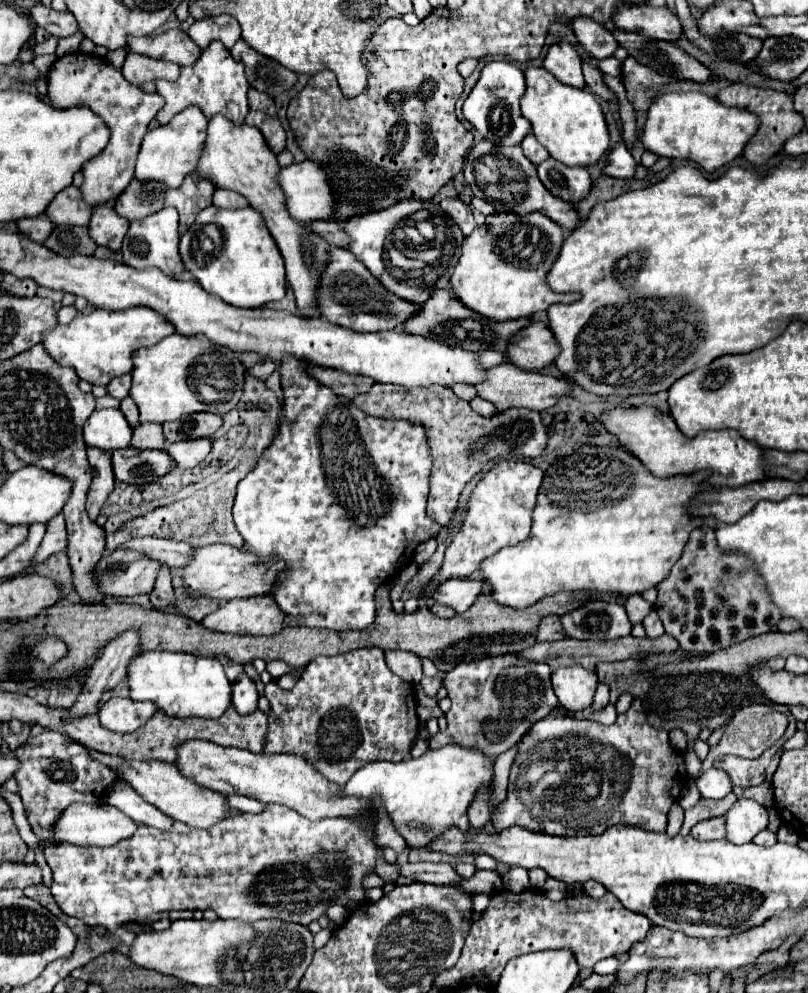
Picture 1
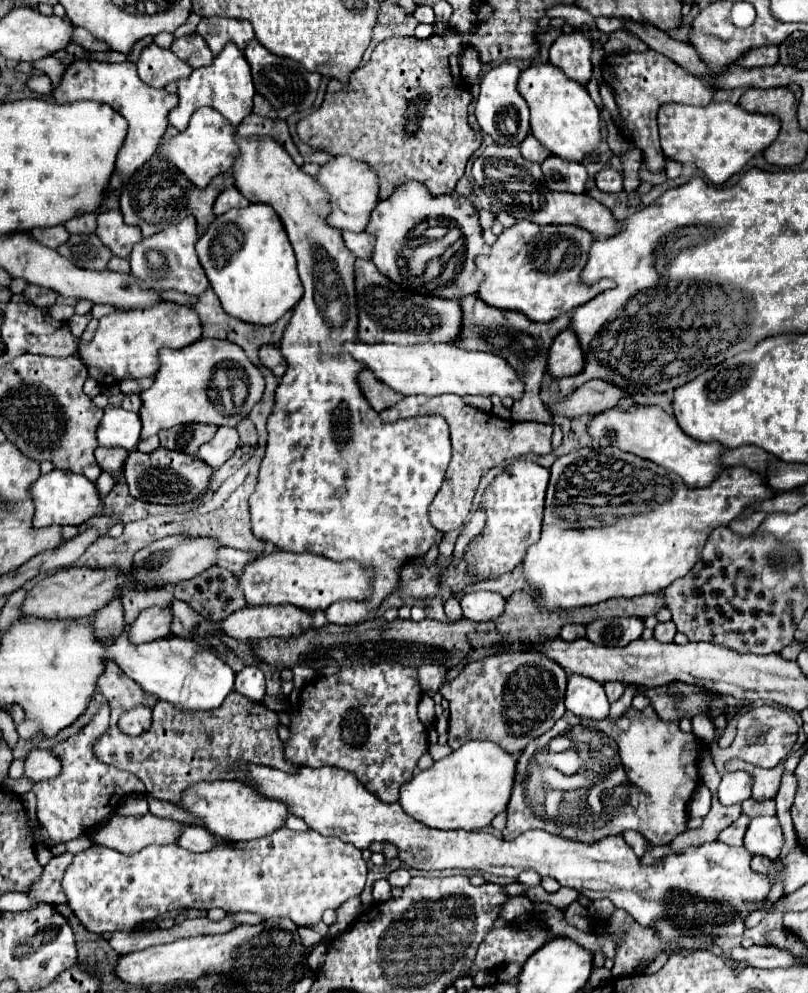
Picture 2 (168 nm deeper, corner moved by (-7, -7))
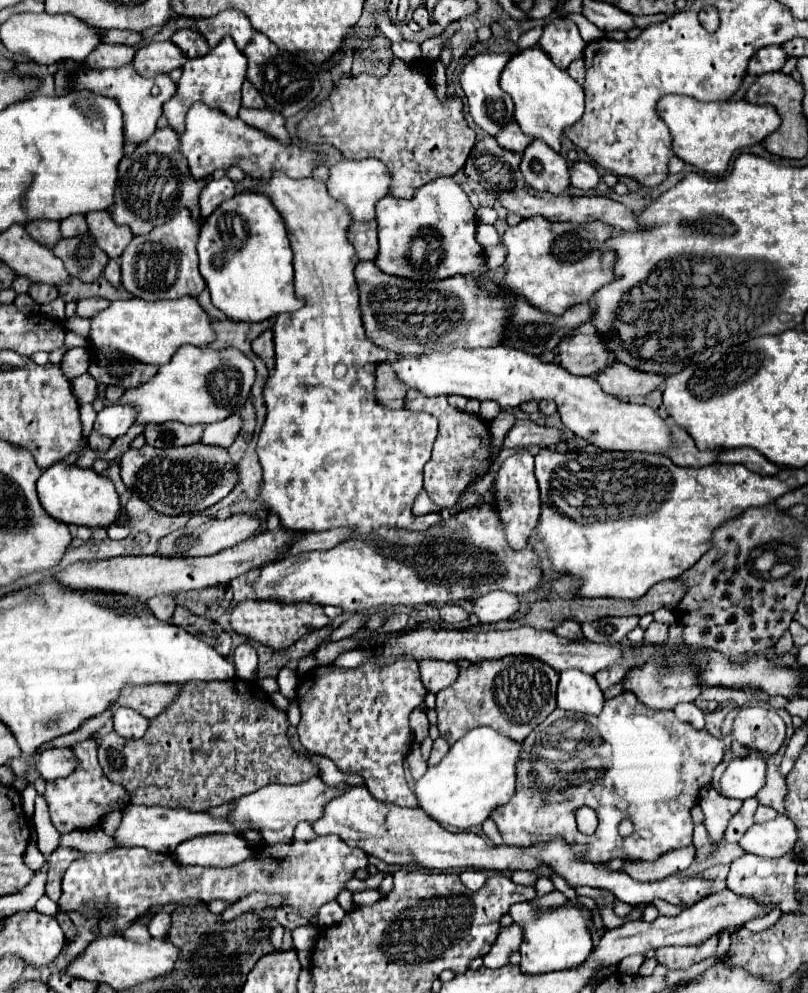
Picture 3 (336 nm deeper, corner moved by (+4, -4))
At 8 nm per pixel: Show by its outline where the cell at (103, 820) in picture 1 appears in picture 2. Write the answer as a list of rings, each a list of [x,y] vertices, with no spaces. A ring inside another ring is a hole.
[[[151,813],[141,817],[109,815],[99,823],[99,829],[91,835],[95,845],[111,847],[123,855],[133,855],[153,843],[175,843],[181,823],[161,819]]]

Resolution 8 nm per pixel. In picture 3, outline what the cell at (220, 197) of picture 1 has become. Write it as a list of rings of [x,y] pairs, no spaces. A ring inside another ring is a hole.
[[[220,178],[220,180],[210,180],[202,192],[200,192],[200,216],[208,218],[224,200],[232,198],[236,194],[234,182],[230,178]]]

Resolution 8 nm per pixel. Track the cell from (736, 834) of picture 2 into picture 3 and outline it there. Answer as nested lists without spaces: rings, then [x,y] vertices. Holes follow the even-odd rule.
[[[748,798],[744,800],[744,806],[740,808],[740,812],[730,820],[724,840],[726,842],[738,842],[740,836],[744,836],[744,832],[754,824],[754,812],[758,808],[758,800],[756,798]]]

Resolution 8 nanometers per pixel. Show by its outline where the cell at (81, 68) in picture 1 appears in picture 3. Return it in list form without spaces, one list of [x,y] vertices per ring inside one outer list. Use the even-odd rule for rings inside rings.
[[[124,64],[118,68],[106,68],[106,70],[80,68],[74,74],[72,82],[74,82],[74,88],[78,88],[78,90],[92,90],[92,92],[100,92],[108,98],[114,98],[124,112],[126,140],[132,140],[136,144],[148,140],[154,134],[156,122],[162,116],[162,104],[176,94],[176,82],[172,82],[172,78],[168,74],[158,74],[154,78],[142,78],[134,70],[132,64]]]

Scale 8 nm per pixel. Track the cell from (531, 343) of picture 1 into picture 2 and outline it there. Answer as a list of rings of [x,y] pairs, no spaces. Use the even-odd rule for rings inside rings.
[[[571,329],[561,331],[549,349],[547,355],[547,373],[555,379],[577,375],[583,369],[583,351]]]

